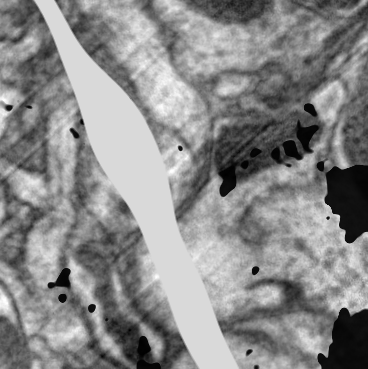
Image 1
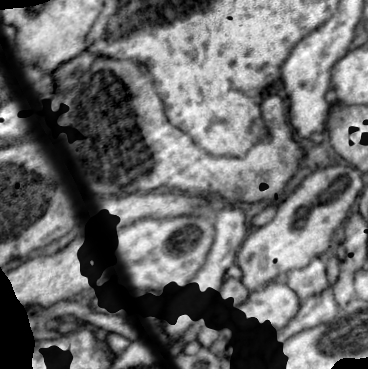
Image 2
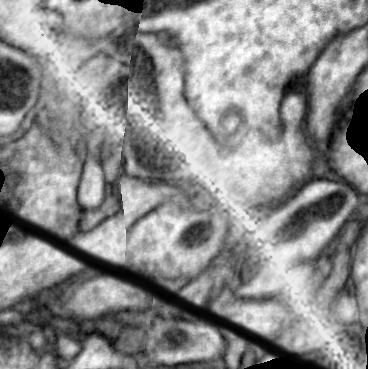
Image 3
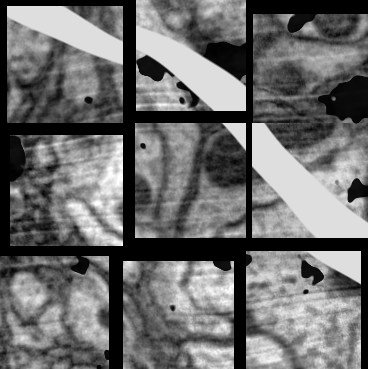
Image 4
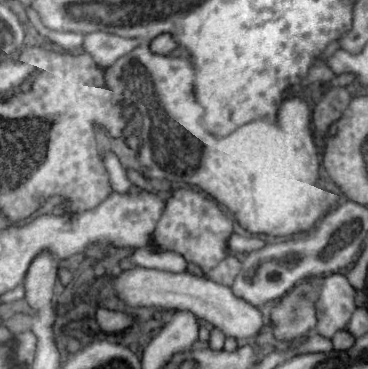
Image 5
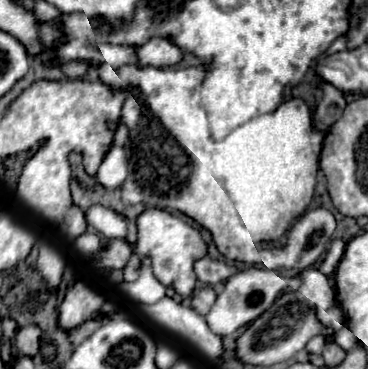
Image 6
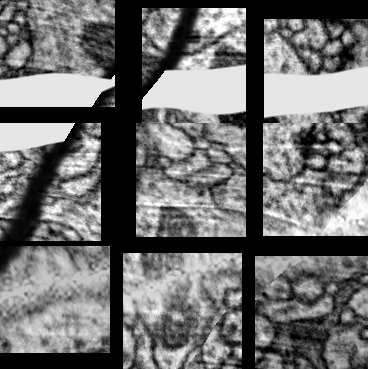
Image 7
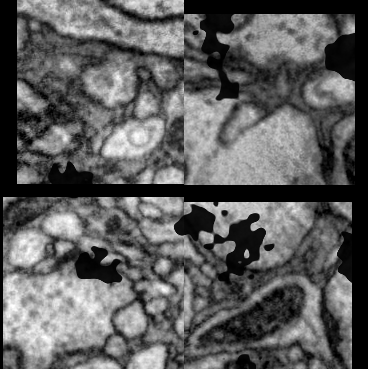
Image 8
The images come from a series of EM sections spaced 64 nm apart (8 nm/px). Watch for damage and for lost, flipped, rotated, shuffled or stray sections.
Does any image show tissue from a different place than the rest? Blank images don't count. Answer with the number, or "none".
7

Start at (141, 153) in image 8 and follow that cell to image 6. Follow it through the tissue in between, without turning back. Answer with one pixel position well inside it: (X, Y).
(114, 171)

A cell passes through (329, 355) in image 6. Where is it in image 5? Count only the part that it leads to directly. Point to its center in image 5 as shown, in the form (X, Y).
(344, 340)

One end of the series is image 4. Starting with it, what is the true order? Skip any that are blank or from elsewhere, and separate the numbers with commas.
4, 2, 3, 1, 5, 6, 8

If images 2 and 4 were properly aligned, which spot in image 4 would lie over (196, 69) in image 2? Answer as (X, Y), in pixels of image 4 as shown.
(281, 256)

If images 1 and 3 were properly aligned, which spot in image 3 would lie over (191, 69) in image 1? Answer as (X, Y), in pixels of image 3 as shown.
(71, 231)

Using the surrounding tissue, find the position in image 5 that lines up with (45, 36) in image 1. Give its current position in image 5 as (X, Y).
(36, 309)

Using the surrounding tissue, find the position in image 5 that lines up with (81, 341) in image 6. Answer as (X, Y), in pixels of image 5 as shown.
(73, 356)

